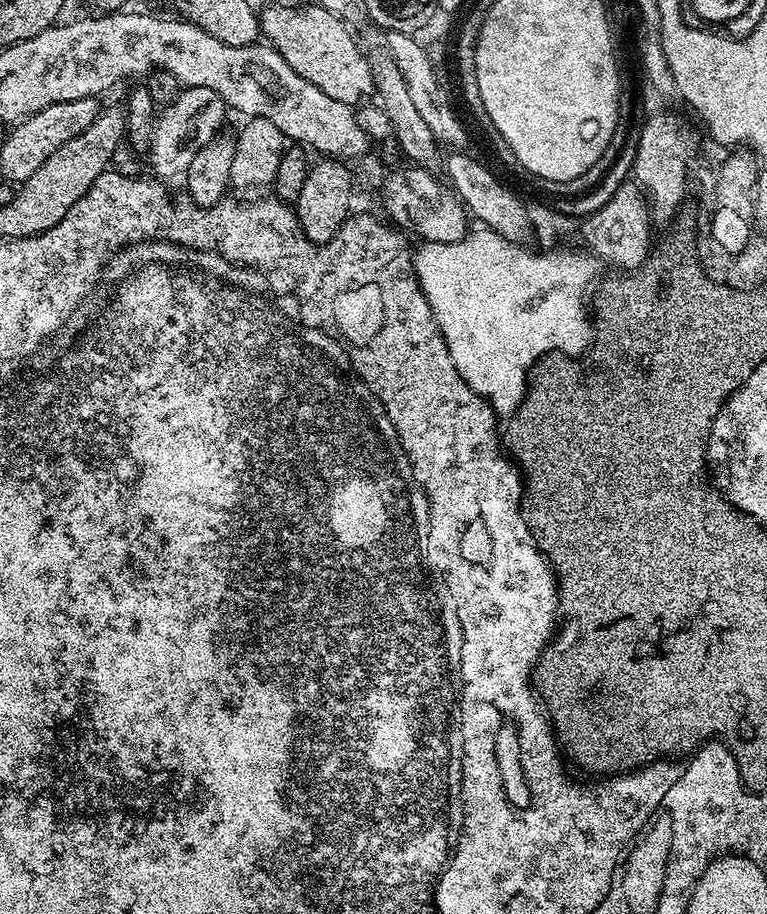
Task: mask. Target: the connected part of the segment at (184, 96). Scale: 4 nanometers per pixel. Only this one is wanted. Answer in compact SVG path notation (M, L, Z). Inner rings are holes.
M206 86L180 90L177 100L157 115L152 143L146 153L146 159L152 163L151 175L164 182L169 182L175 176L183 177L190 162L194 162L194 154L198 154L202 146L216 139L223 129L220 127L224 124L224 112L226 113L225 102L221 96L214 94L214 90L206 90Z

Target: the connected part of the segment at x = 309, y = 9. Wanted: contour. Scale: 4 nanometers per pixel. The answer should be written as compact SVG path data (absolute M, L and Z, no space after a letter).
M312 2L301 10L274 4L259 19L265 41L282 54L296 74L306 78L306 82L314 82L322 94L330 94L330 98L349 106L359 105L373 95L373 65L363 56L341 17Z

